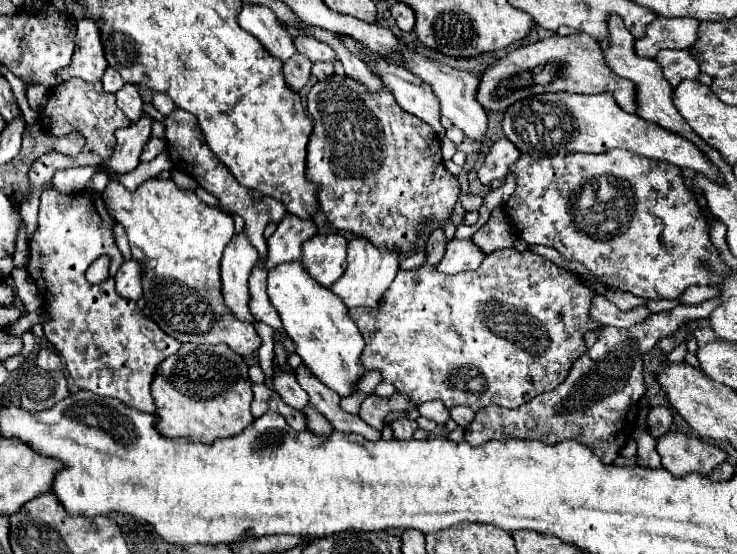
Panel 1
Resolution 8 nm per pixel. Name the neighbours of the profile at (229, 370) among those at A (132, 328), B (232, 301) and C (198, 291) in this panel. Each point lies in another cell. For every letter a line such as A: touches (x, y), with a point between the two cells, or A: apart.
A: touches (155, 377)
B: apart
C: touches (215, 344)

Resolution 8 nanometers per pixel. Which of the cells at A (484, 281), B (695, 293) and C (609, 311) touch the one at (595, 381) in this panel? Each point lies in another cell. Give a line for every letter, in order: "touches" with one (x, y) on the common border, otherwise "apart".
A: touches (536, 394)
B: touches (700, 302)
C: touches (628, 326)

